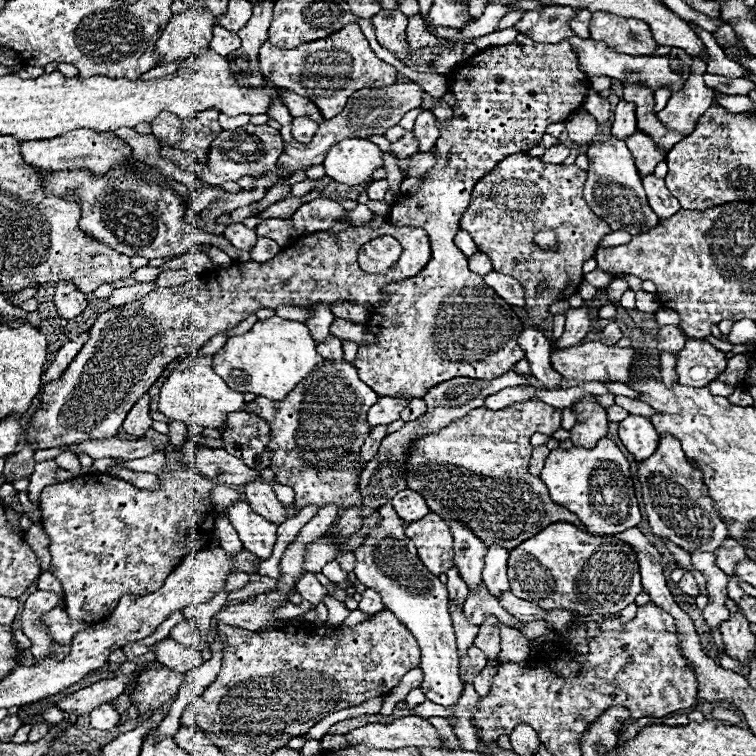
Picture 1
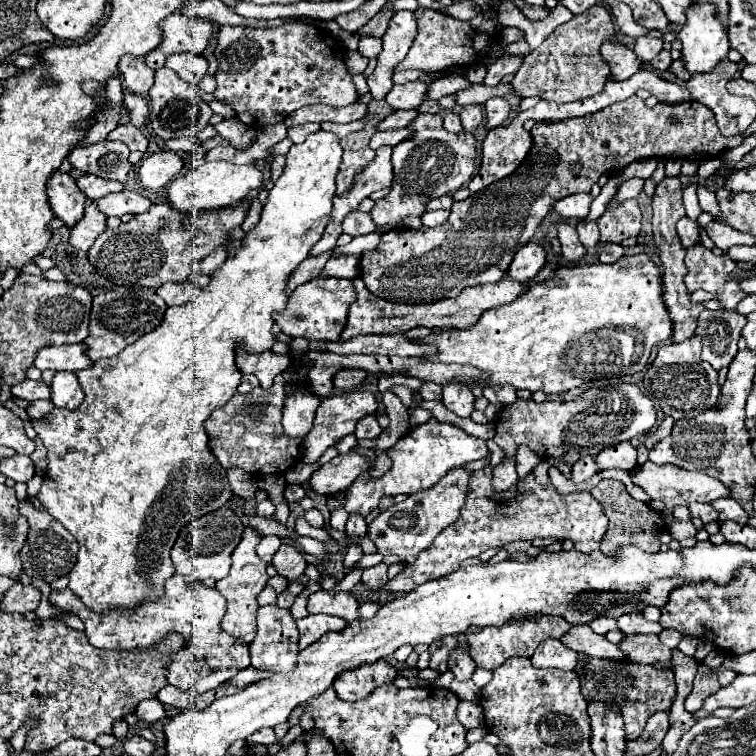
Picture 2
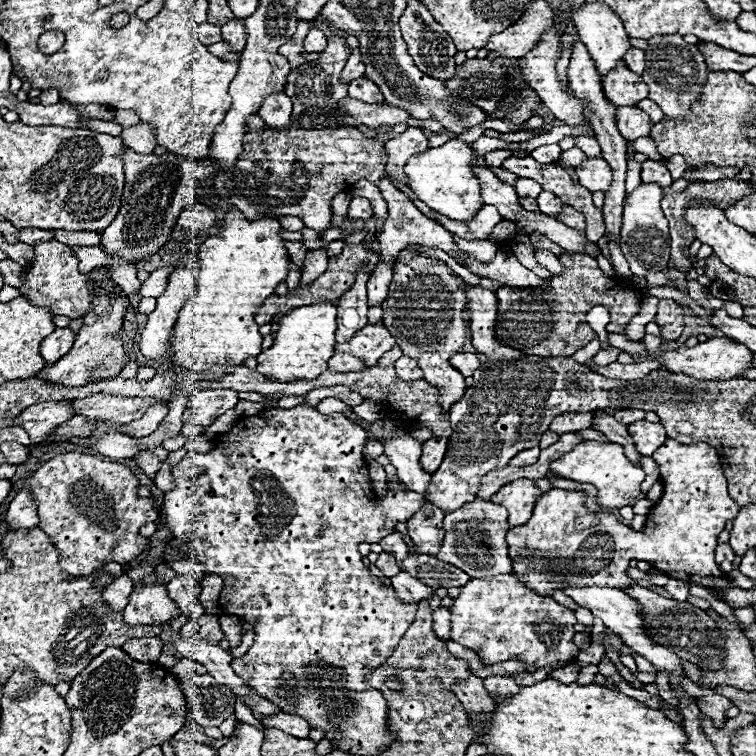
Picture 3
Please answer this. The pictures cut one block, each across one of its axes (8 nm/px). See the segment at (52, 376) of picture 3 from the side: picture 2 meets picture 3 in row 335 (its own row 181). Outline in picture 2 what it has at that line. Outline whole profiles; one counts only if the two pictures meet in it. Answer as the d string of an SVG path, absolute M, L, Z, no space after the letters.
M84 174L78 178L78 188L86 194L88 200L100 200L112 192L120 192L124 190L124 186L116 180L106 180L106 178L100 178L100 176L94 176L94 174Z

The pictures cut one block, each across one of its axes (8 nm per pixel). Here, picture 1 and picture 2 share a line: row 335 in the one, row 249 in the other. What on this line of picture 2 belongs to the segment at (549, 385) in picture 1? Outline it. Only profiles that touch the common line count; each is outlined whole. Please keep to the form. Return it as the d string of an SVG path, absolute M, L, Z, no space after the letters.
M534 240L516 252L516 256L508 268L508 276L512 276L512 280L516 280L520 284L528 284L538 276L538 272L544 268L544 264L546 264L546 250L544 250L542 242Z

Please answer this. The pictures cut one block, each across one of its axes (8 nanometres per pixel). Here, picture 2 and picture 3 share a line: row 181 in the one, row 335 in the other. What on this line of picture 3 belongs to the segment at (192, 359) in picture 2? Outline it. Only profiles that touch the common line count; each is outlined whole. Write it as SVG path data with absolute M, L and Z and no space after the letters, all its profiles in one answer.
M318 302L290 310L282 316L282 326L276 332L274 344L258 356L258 372L270 380L312 380L326 372L328 360L334 354L334 332L336 332L336 306L332 302Z

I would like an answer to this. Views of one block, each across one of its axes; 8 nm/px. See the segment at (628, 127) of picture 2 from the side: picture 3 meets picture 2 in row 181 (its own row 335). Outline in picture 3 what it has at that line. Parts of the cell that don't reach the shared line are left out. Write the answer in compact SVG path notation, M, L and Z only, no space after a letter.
M566 252L560 256L560 262L564 270L558 276L552 276L544 280L542 286L562 286L562 302L554 292L546 292L540 288L524 288L524 290L512 290L512 288L498 288L498 336L518 348L524 350L528 356L572 356L576 350L584 348L590 340L596 338L596 332L588 326L586 314L592 306L604 304L610 310L610 324L606 326L612 334L624 334L628 322L640 312L642 306L642 294L640 288L634 284L624 284L618 276L608 276L600 270L598 262L590 254L580 252Z

